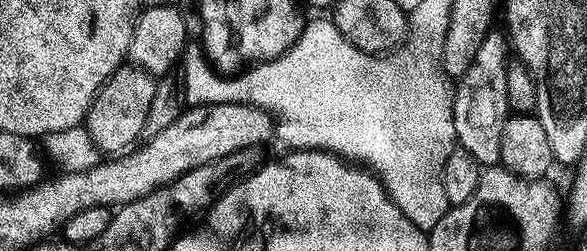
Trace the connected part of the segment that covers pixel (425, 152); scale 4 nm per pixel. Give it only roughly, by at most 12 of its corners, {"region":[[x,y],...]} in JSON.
{"region":[[330,18],[240,76],[191,42],[188,105],[252,104],[291,150],[378,176],[429,230],[457,147],[442,71]]}

